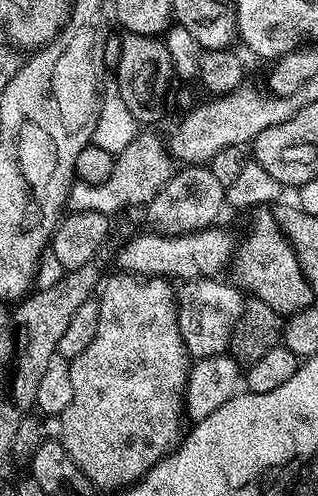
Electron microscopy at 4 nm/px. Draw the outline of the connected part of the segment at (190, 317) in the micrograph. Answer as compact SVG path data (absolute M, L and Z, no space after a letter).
M200 278L178 285L177 322L188 357L221 356L230 349L233 326L237 326L237 318L241 318L245 299L244 293L232 284L226 284L223 278Z

